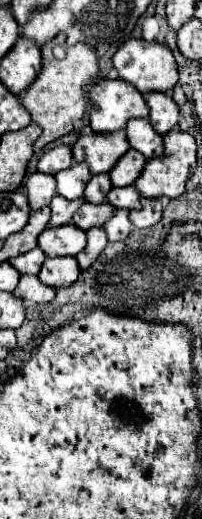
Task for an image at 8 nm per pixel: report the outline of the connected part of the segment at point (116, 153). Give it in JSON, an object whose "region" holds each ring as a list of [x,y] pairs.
{"region":[[[123,129],[121,133],[91,133],[81,135],[71,151],[77,163],[89,165],[91,175],[99,175],[109,173],[113,165],[129,151],[129,141]]]}

